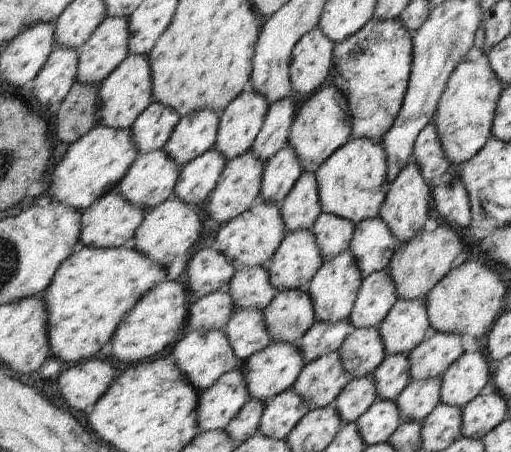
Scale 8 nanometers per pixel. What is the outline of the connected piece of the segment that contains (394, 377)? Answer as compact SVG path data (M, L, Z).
M404 354L386 355L372 375L379 398L394 401L411 382L408 357Z

